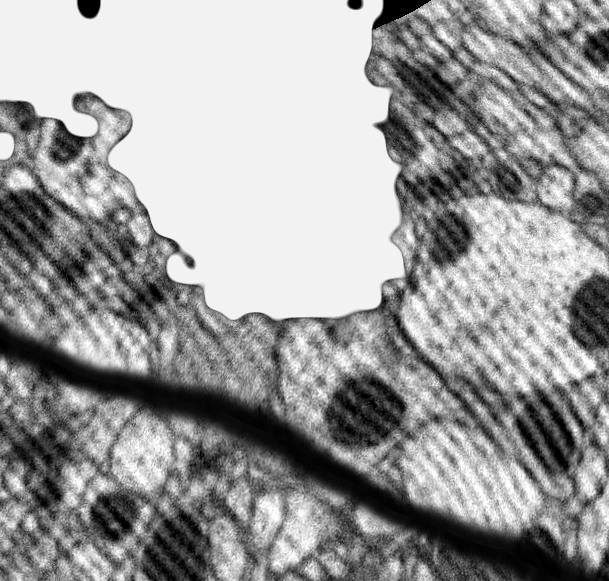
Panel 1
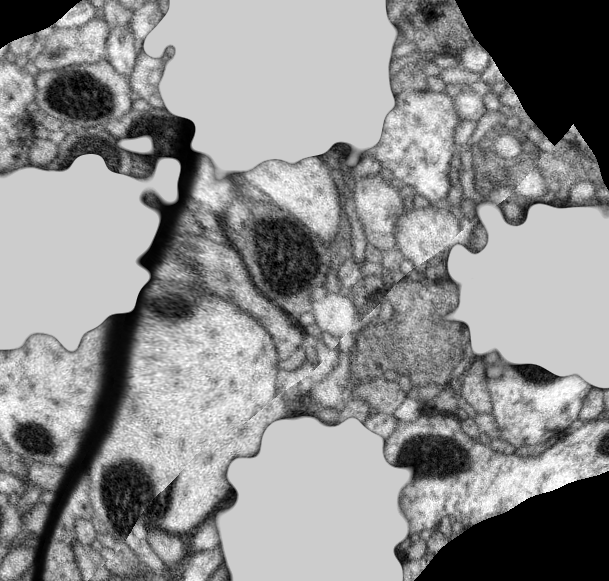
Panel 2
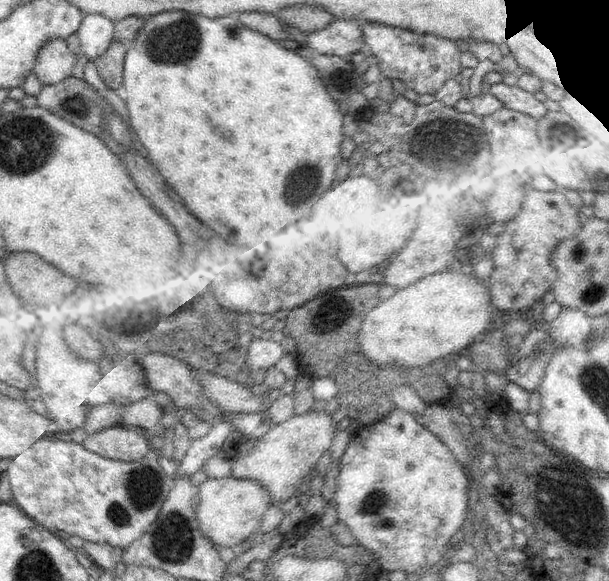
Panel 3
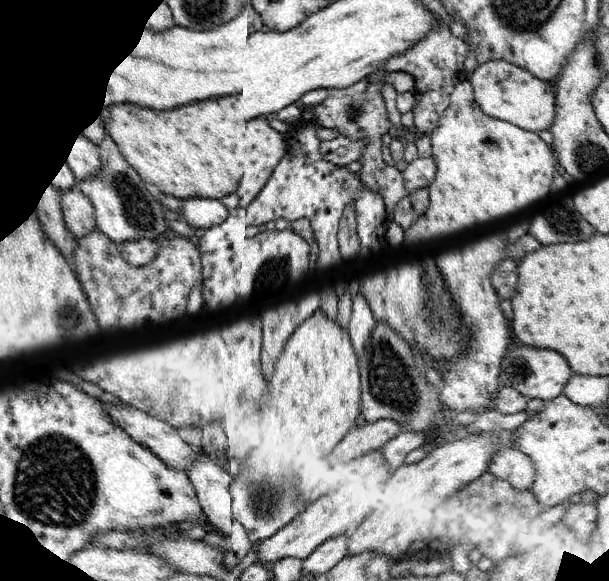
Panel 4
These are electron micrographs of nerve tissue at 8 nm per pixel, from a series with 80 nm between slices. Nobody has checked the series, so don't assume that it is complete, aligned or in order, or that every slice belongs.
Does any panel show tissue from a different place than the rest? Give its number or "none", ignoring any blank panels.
4

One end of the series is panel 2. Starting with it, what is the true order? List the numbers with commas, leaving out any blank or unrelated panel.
2, 3, 1

